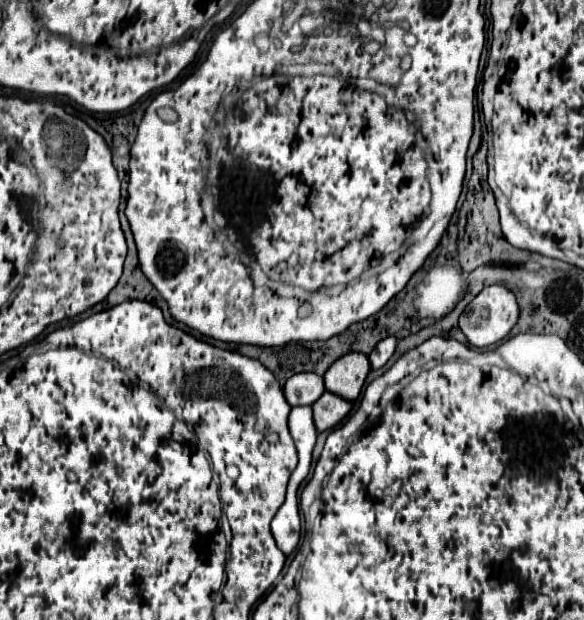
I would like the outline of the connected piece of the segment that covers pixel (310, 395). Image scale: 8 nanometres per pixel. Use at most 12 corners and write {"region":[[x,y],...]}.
{"region":[[296,373],[284,385],[292,407],[312,405],[324,391],[316,373]]}

